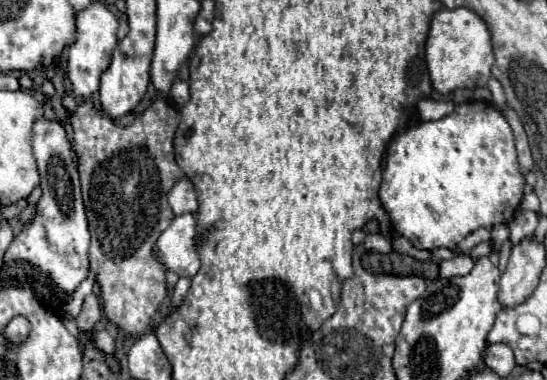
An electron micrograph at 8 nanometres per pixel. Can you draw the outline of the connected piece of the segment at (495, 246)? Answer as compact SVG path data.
M500 224L500 226L494 226L492 228L492 238L490 238L490 244L492 244L492 252L498 252L500 246L504 244L504 240L508 238L508 226L506 224Z

